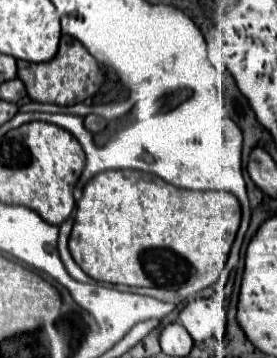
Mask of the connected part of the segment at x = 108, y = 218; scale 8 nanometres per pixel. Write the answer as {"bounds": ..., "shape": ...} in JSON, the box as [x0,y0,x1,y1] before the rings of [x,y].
{"bounds":[68,170,242,290],"shape":[[[108,170],[96,174],[84,186],[84,194],[78,200],[78,212],[68,248],[76,264],[98,282],[178,290],[190,278],[198,278],[206,270],[222,268],[226,264],[240,226],[240,218],[242,210],[234,194],[182,190],[158,176],[138,170]]]}

